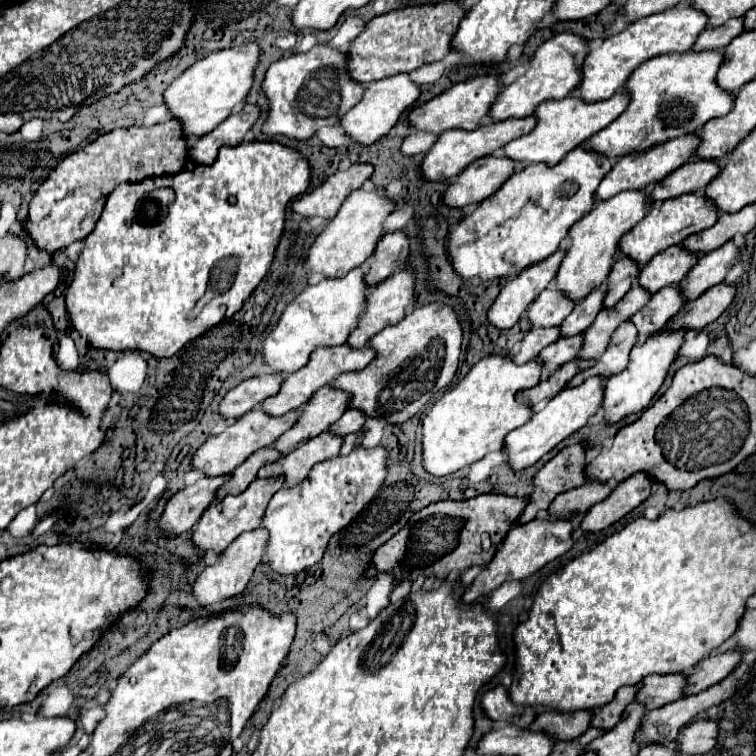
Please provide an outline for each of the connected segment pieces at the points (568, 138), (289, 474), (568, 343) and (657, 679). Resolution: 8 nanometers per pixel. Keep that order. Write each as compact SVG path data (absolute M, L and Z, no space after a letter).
M625 90L615 92L607 100L597 102L585 102L581 96L567 96L563 100L545 100L535 110L537 114L537 126L533 132L509 142L503 146L505 156L527 164L527 162L545 162L545 164L557 164L563 160L571 150L575 150L579 144L583 144L587 138L609 126L629 104L631 96Z
M323 432L323 434L307 440L305 444L301 444L287 456L279 458L277 462L263 466L259 470L259 478L285 474L285 486L295 486L307 478L309 468L313 464L323 462L331 456L337 456L341 450L341 444L343 444L343 436L337 436L333 432Z
M577 334L577 336L569 336L569 338L567 336L559 338L555 344L549 344L547 348L543 348L543 352L539 354L539 358L545 360L545 364L547 364L547 374L543 374L543 378L547 378L557 368L557 364L575 360L581 346L583 346L583 334Z
M653 674L643 680L643 688L637 694L637 702L641 702L647 710L661 708L673 700L685 696L687 690L687 676L677 674Z

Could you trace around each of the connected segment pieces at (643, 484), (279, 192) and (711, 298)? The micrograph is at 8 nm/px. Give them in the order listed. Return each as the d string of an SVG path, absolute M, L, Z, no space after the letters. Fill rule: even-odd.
M637 472L627 482L621 482L607 500L595 504L583 516L581 528L587 532L597 532L615 524L617 520L621 520L625 514L629 514L633 508L637 508L641 502L645 502L651 496L653 484L655 480L651 476L647 476L645 472Z
M251 140L251 142L243 142L237 146L223 146L219 150L219 156L213 164L197 164L191 168L185 168L179 174L165 174L165 176L151 176L145 178L143 182L123 182L119 184L119 188L115 188L111 192L111 196L107 198L103 216L99 218L99 224L95 226L95 230L85 238L85 248L79 254L77 260L77 268L75 268L75 278L71 282L71 288L67 290L67 310L71 314L71 322L73 326L87 336L87 342L93 348L107 348L107 350L143 350L149 352L157 358L163 356L173 356L175 352L179 352L189 340L195 340L197 336L201 336L203 332L207 332L211 326L219 324L225 318L231 318L237 310L241 310L243 302L251 296L251 292L257 288L257 284L267 276L273 260L275 260L275 250L279 246L279 240L283 236L285 230L285 210L287 204L291 200L295 200L297 196L301 196L311 184L311 164L309 160L295 148L287 148L279 142L259 142L259 140ZM169 186L175 190L175 202L169 206L169 214L163 222L153 222L151 218L147 218L147 212L143 212L143 218L139 220L137 216L137 208L139 208L139 200L149 194L155 188L163 188Z
M721 282L719 286L709 288L707 292L703 292L699 298L689 300L675 318L671 318L667 322L665 328L687 328L687 330L699 330L705 328L707 324L711 324L713 320L717 320L733 302L735 298L735 284L727 284Z

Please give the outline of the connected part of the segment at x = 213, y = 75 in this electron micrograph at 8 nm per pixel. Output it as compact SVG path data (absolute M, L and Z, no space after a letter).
M245 42L235 48L225 48L219 52L211 52L207 58L197 60L187 72L183 72L167 90L165 90L165 102L171 110L171 114L179 120L183 120L187 136L201 136L217 128L233 108L247 98L253 76L259 64L261 48L255 42Z

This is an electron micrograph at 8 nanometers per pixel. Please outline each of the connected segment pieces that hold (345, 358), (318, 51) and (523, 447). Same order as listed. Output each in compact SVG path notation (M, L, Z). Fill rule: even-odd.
M343 344L343 346L327 346L327 348L315 348L315 352L311 354L311 360L309 360L301 370L289 374L289 376L285 378L285 382L283 382L279 394L267 398L261 408L263 408L267 414L271 414L271 416L283 416L283 414L287 414L289 410L307 404L307 400L309 400L319 388L323 388L323 386L327 386L327 384L333 384L333 382L339 378L339 374L343 374L343 372L347 372L347 370L365 368L365 366L375 358L375 354L377 354L377 352L375 352L369 344L367 344L365 348L351 348L349 344Z
M317 44L313 46L309 52L301 52L301 54L291 54L287 58L281 58L277 62L271 64L271 68L267 70L267 76L265 76L265 82L261 86L261 90L265 92L265 96L269 98L269 118L267 122L263 124L263 132L265 134L285 134L287 138L293 138L293 140L309 140L319 128L327 126L327 124L333 124L331 120L327 118L311 118L307 114L303 114L297 106L297 96L305 84L305 80L319 68L323 66L331 66L339 72L339 86L341 86L341 98L343 98L343 104L341 104L341 114L339 118L343 116L343 112L351 110L359 98L363 96L363 90L365 86L357 80L353 80L349 76L349 56L337 48L331 48L327 44Z
M593 376L575 388L565 388L555 398L551 398L551 402L541 412L537 412L527 424L523 424L521 428L515 428L511 434L507 434L505 448L509 452L509 464L513 466L513 470L533 466L543 454L553 450L561 440L571 436L579 428L583 428L587 424L587 420L591 416L595 416L603 406L605 382L607 382L607 378Z

